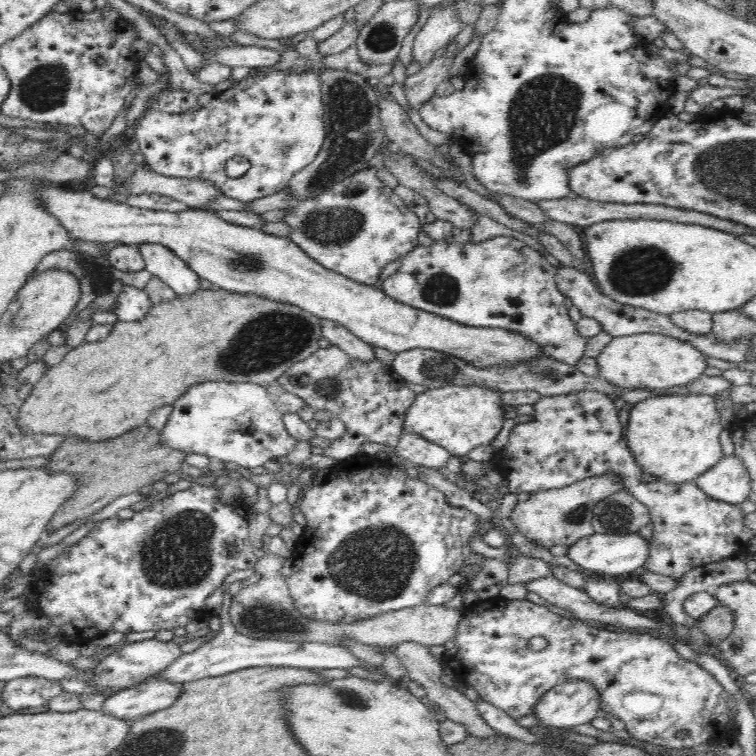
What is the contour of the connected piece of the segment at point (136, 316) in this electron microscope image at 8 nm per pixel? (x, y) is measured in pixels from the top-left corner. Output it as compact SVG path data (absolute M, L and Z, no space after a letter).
M124 285L121 288L117 304L115 314L118 316L118 320L123 322L140 322L153 308L148 293L144 289L130 285Z

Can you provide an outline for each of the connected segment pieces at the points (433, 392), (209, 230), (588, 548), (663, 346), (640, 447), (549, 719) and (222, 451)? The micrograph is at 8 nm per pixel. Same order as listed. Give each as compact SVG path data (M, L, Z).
M448 383L440 388L426 389L417 394L412 406L408 406L408 412L404 414L403 429L412 431L414 434L424 437L428 441L443 446L453 456L464 459L474 448L480 445L488 445L502 430L504 426L504 414L509 409L502 401L502 392L498 389L492 390L488 385L453 385Z
M59 185L40 188L37 192L37 196L41 196L41 204L64 229L68 229L73 241L166 246L200 278L209 280L220 289L296 306L317 318L336 322L360 340L390 352L432 349L457 356L485 371L496 364L532 364L538 356L546 355L536 341L522 333L460 325L436 314L401 304L386 295L379 286L360 284L325 269L289 237L266 234L262 228L232 225L218 217L218 214L204 209L176 213L143 210L128 204L102 200L86 190L69 192Z
M598 534L582 537L578 542L569 546L566 555L582 569L586 569L597 575L604 575L607 578L631 577L631 573L638 568L644 567L644 562L648 560L650 554L651 540L646 540L640 534Z
M656 333L613 337L612 342L609 342L595 359L598 375L628 390L664 390L673 386L686 386L700 378L708 366L706 355L690 343Z
M660 394L644 398L642 402L632 404L624 440L644 474L656 476L656 480L660 482L678 485L684 482L694 483L700 474L704 474L704 470L710 470L724 457L720 445L720 432L724 427L720 423L719 409L720 404L714 396L708 394Z
M570 680L570 682L564 682L548 690L548 693L536 702L535 710L530 715L536 716L542 723L566 733L566 729L589 724L592 720L601 716L600 700L600 694L597 693L596 688L590 682Z
M210 381L190 386L172 404L172 414L160 430L160 443L186 454L206 455L211 460L236 463L244 468L258 468L278 457L286 457L298 444L298 439L288 433L283 416L270 398L267 388L251 382Z

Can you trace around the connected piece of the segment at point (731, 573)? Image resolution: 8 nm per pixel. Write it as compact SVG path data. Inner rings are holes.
M747 554L740 557L732 556L724 558L720 562L714 562L695 569L686 571L679 579L674 590L662 593L663 607L676 624L683 624L691 628L697 622L684 611L684 601L693 594L706 591L710 586L720 586L728 582L742 581L748 575L746 568Z

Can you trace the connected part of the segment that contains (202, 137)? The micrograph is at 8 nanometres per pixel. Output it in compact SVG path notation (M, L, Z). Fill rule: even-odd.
M317 71L250 72L232 88L216 92L214 98L197 111L168 114L158 109L146 110L130 135L138 140L145 166L150 171L172 178L196 178L212 182L223 196L248 203L284 191L292 176L316 158L327 133L323 108L321 82ZM233 156L244 156L251 163L248 172L240 178L228 178L225 172L226 161Z

